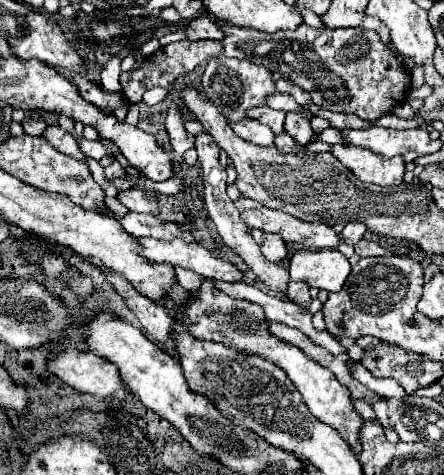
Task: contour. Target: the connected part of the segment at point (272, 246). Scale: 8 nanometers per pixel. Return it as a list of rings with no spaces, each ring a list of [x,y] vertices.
[[[251,229],[249,233],[257,241],[257,245],[261,247],[261,253],[263,253],[263,257],[267,261],[277,263],[277,261],[281,261],[281,259],[287,257],[287,245],[285,245],[285,241],[279,235],[265,233],[265,231],[255,231],[255,229]]]

